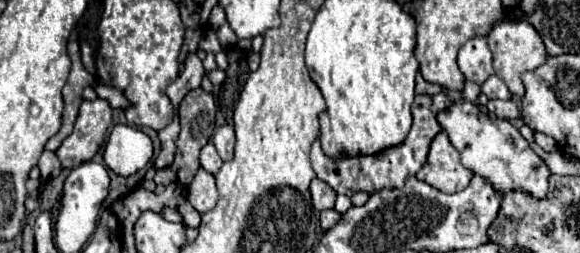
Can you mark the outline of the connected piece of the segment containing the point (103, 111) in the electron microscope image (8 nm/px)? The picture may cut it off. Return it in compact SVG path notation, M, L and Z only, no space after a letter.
M106 99L84 101L80 105L80 115L76 119L74 131L64 139L60 149L56 151L62 167L72 169L72 165L80 165L92 159L98 147L104 141L104 133L112 123L112 107Z

